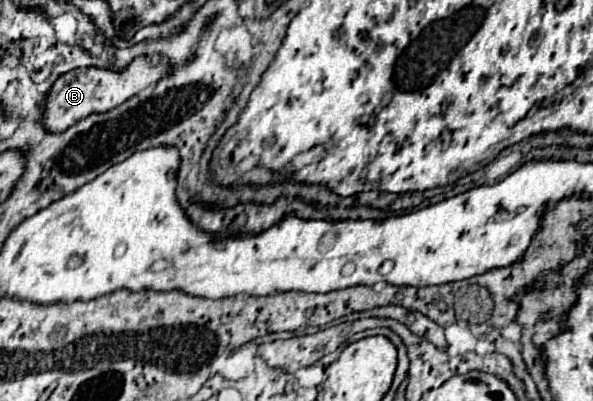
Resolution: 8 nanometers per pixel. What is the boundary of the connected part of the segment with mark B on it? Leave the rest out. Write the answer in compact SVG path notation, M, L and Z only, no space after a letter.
M148 56L136 58L124 72L112 72L112 70L100 70L100 68L78 68L72 72L62 74L54 84L52 90L48 92L44 100L44 112L42 112L42 126L46 132L64 132L66 128L74 126L78 120L98 114L98 112L108 112L140 90L156 84L162 76L168 74L168 60L160 58L154 62Z

